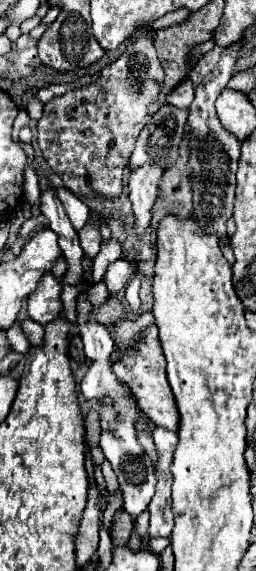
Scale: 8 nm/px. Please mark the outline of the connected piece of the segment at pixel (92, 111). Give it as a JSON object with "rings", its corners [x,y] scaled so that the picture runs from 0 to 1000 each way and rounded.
{"rings":[[[520,63],[496,88],[395,123],[379,144],[254,161],[176,182],[168,203],[145,214],[152,259],[199,298],[246,315],[254,329],[348,347],[379,340],[457,347],[473,340],[480,298],[559,217],[590,207],[574,189],[613,175],[637,133],[598,63]]]}

